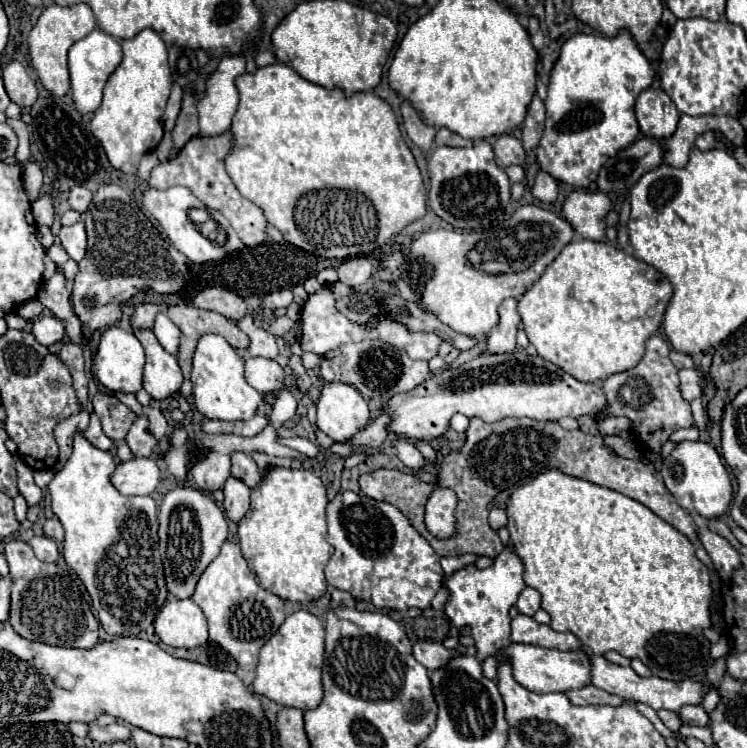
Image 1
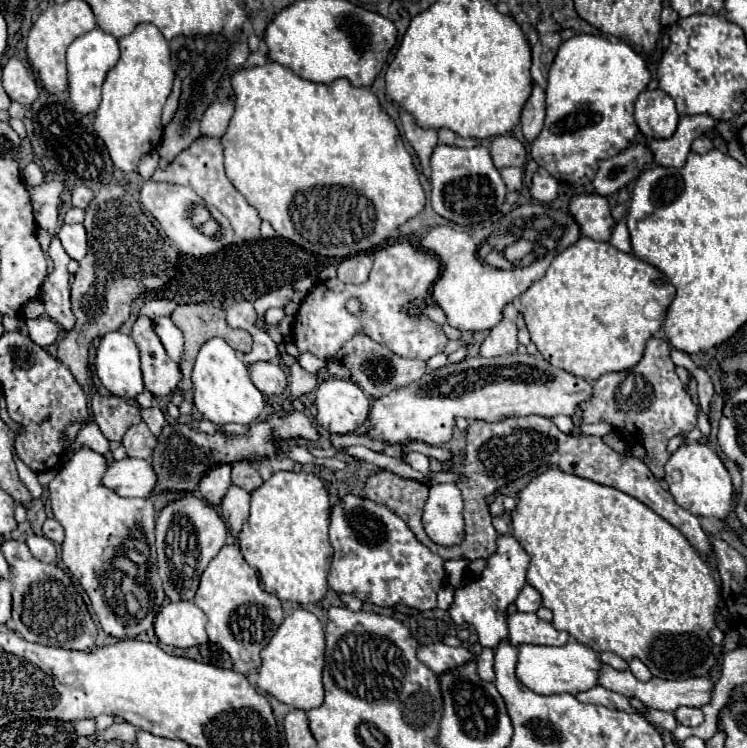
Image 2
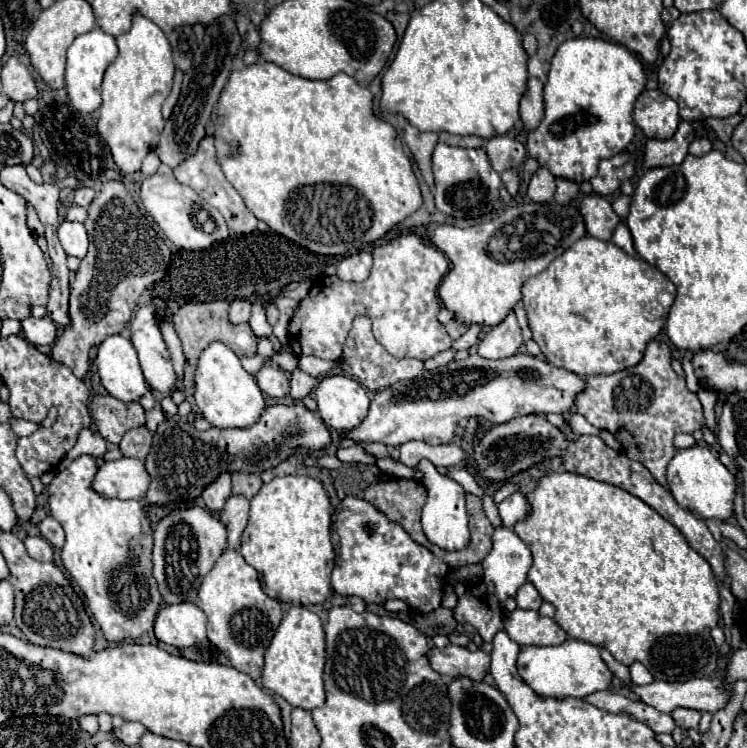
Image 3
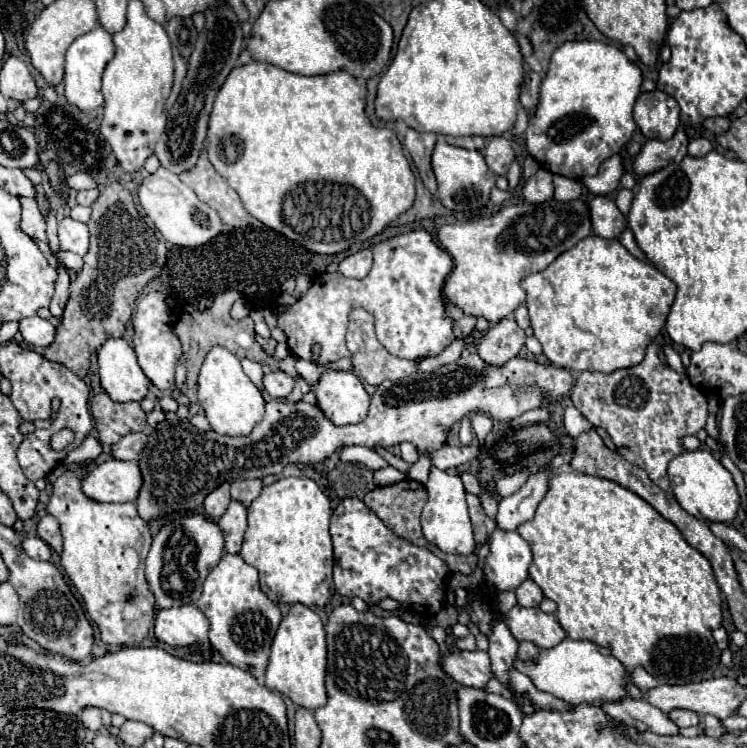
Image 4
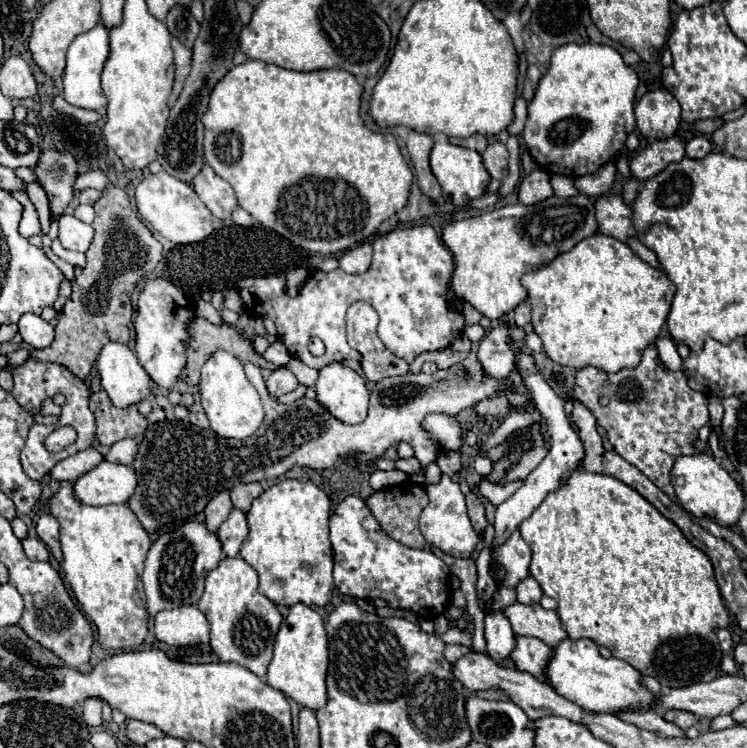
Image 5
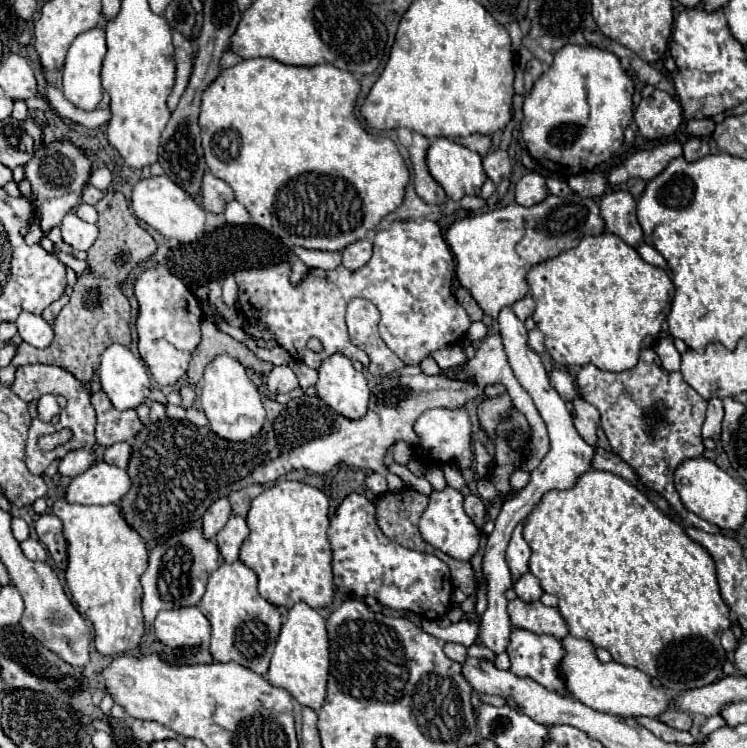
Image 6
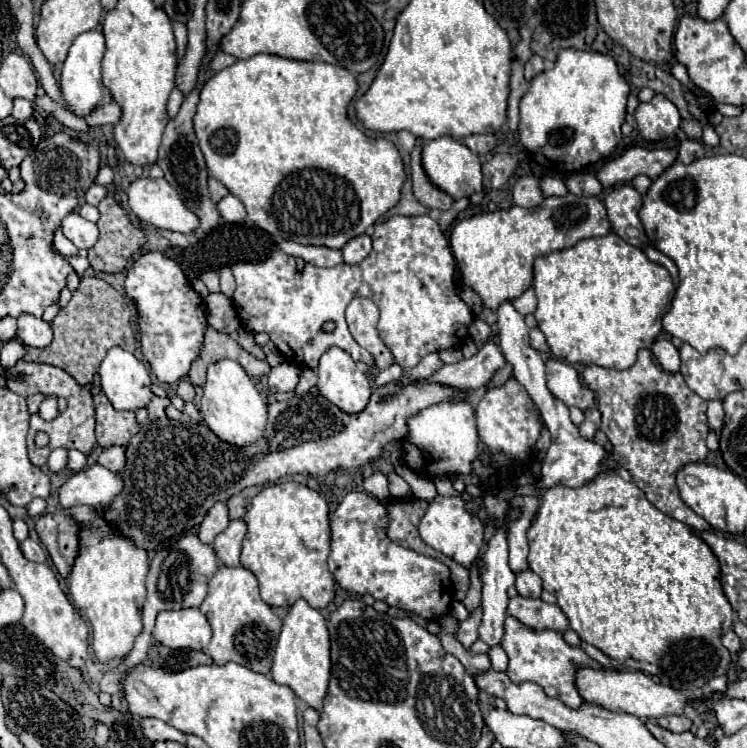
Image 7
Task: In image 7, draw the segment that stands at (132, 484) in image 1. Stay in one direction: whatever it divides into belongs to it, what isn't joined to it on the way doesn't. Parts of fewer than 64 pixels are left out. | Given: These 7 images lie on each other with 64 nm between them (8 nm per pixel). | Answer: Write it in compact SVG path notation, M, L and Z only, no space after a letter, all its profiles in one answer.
M94 464L72 474L60 488L60 506L72 508L80 504L108 506L124 490L120 472L112 472L102 464Z

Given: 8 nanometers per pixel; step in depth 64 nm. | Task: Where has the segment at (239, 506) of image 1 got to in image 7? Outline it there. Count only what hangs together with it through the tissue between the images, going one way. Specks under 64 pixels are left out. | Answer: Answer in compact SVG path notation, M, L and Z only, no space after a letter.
M230 520L228 528L220 532L214 540L214 550L216 556L222 560L226 566L238 566L240 564L240 548L242 540L246 536L246 522L244 520Z

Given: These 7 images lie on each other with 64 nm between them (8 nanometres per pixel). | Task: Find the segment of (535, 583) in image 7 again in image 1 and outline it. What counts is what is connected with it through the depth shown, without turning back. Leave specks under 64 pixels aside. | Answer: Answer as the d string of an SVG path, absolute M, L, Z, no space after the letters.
M524 588L522 594L518 596L518 602L516 602L516 608L520 610L520 614L524 616L534 616L536 610L540 608L540 594L534 590L534 588Z

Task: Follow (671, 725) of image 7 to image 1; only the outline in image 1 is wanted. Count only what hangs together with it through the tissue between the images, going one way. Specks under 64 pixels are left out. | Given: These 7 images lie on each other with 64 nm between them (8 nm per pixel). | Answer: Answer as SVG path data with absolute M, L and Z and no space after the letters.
M690 704L690 706L680 708L678 716L680 716L680 718L682 718L682 722L684 722L684 724L688 724L688 726L708 726L708 722L710 722L708 712L706 712L700 704L698 704L698 706Z

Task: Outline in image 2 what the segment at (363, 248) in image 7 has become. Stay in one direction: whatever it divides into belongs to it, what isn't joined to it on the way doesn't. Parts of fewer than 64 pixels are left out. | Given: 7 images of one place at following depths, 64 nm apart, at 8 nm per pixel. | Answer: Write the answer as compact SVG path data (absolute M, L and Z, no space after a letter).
M356 254L340 262L338 278L346 284L364 284L368 280L370 270L372 270L370 254Z

